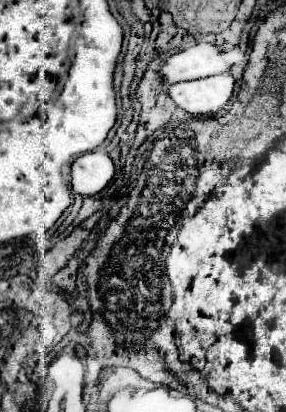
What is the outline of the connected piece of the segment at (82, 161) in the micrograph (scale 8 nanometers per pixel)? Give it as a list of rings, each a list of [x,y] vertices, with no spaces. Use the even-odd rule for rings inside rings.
[[[104,149],[80,155],[72,163],[72,191],[88,197],[100,193],[114,177],[114,163]]]

